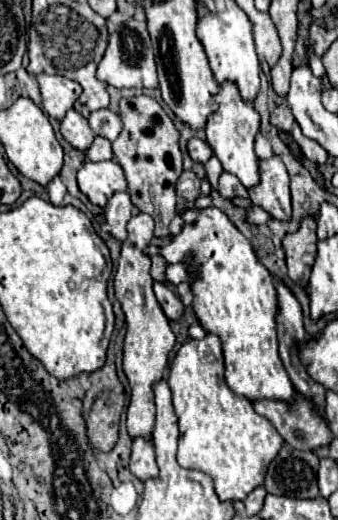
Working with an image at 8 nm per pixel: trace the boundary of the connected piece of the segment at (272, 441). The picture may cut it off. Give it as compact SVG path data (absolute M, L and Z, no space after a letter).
M217 335L189 339L171 363L169 387L181 431L179 465L211 475L221 501L243 501L255 487L263 485L267 467L285 441L269 419L257 415L245 397L235 395L227 387L223 379L221 339Z

